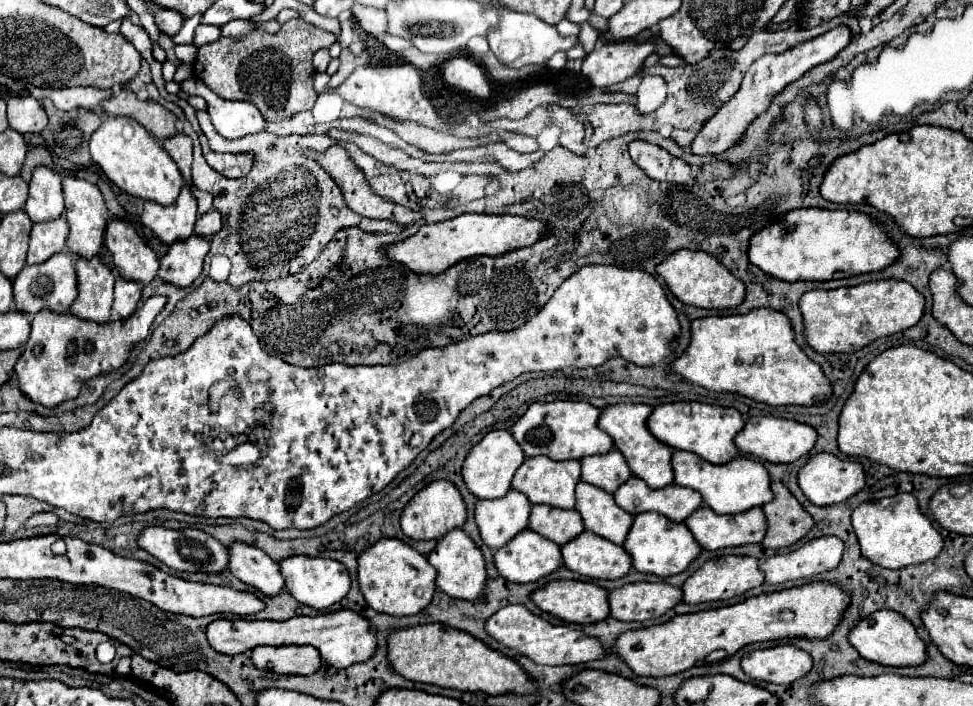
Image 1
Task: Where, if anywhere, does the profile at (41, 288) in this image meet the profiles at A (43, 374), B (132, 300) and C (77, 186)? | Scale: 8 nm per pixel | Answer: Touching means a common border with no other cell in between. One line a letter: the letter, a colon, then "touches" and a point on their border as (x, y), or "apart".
A: touches (51, 311)
B: apart
C: touches (70, 253)

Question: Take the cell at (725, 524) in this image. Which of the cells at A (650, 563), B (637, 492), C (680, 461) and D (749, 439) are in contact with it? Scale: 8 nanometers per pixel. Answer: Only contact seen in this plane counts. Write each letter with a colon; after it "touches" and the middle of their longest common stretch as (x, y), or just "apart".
A: touches (693, 535)
B: touches (692, 513)
C: touches (730, 514)
D: apart

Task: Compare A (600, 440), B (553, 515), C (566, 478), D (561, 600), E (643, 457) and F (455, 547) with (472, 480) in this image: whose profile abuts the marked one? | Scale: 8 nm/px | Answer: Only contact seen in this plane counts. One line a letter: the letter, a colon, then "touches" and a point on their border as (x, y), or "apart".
A: touches (518, 443)
B: apart
C: touches (516, 472)
D: apart
E: apart
F: apart

